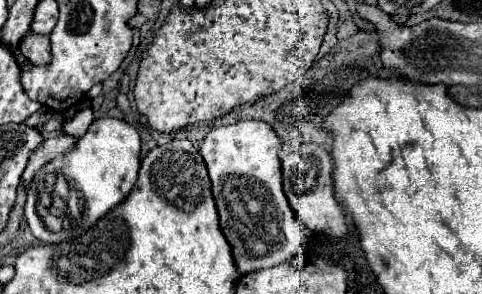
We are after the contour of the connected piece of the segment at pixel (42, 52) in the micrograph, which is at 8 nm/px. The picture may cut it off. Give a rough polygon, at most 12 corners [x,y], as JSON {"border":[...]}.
{"border":[[27,33],[19,49],[35,65],[51,63],[47,35]]}

